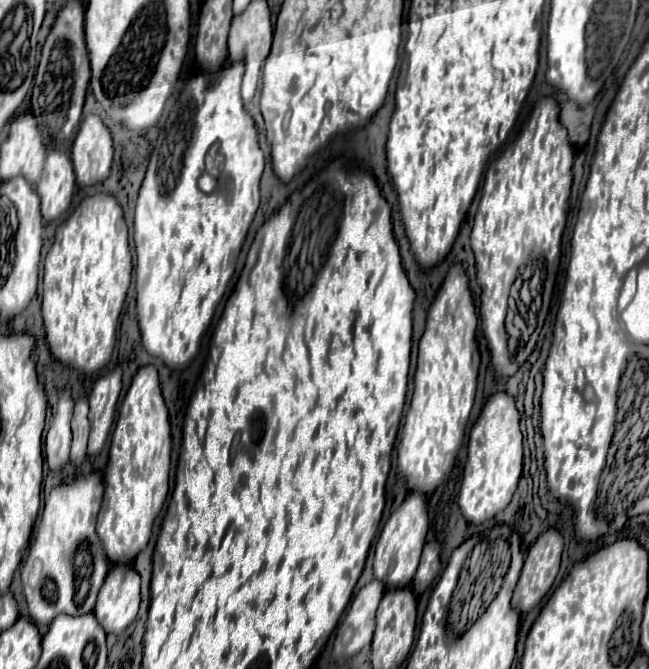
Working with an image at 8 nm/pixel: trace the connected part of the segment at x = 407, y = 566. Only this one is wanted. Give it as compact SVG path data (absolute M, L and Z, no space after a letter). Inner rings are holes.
M412 492L404 498L396 512L390 514L388 522L384 524L380 538L376 542L376 556L374 556L374 578L384 582L386 588L404 588L410 586L416 566L422 554L422 546L428 532L428 504L420 492Z

